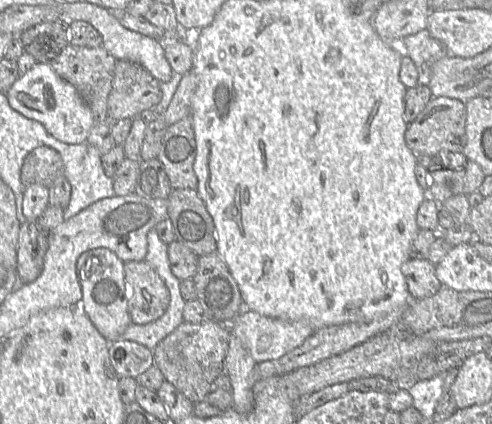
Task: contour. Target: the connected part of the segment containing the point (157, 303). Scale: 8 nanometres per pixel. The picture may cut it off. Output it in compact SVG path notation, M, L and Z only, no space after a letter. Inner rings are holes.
M144 261L124 263L131 323L144 325L160 318L170 303L169 290L157 272Z

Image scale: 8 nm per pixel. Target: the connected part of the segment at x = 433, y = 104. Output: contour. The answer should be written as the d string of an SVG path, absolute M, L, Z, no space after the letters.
M432 97L426 107L408 124L405 142L415 155L434 156L440 152L462 152L466 143L465 103L449 97Z

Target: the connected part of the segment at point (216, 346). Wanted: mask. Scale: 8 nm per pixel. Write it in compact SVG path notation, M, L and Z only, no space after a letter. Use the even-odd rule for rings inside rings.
M206 321L199 324L182 322L153 349L154 365L164 379L175 386L192 403L203 402L212 382L225 373L230 328L227 323Z

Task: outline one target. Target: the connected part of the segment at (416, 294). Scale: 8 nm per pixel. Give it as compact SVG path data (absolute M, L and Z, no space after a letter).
M408 259L402 265L402 273L406 279L411 301L433 296L442 287L435 273L435 265L427 259Z

